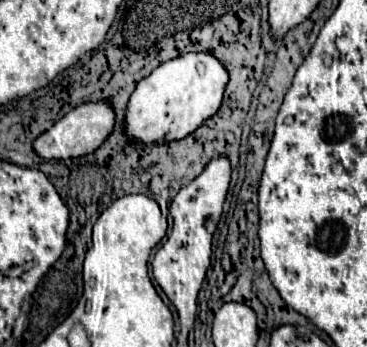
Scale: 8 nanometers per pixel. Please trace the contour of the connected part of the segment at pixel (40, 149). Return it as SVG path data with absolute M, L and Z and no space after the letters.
M103 100L103 102L85 102L83 106L77 106L71 112L67 112L59 122L53 124L53 128L43 132L35 140L33 148L45 160L85 156L85 154L95 152L105 142L105 138L111 134L113 126L115 126L115 108L111 106L111 102L107 102L107 100Z

